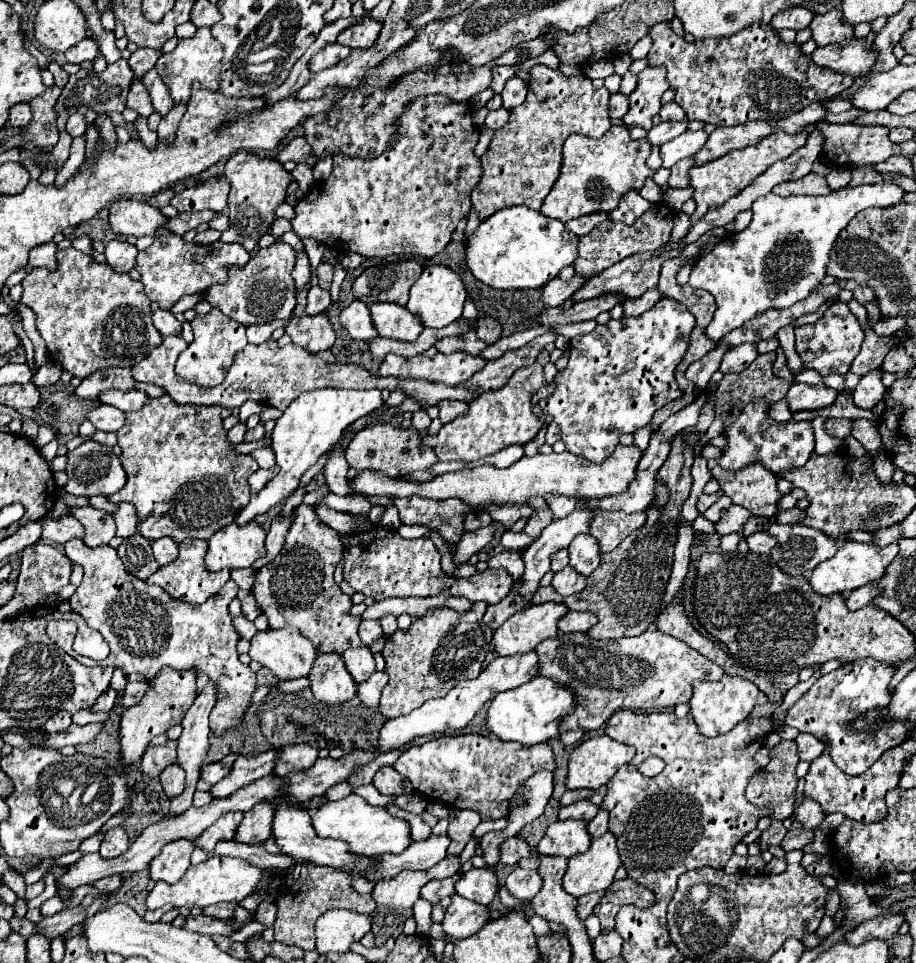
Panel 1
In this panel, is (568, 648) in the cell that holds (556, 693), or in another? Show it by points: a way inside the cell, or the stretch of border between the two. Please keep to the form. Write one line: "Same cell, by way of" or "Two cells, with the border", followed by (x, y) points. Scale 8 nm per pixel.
Two cells, with the border (539, 675), (555, 679), (561, 684), (567, 685), (574, 692), (576, 700), (575, 711), (563, 718), (559, 726), (560, 733)

